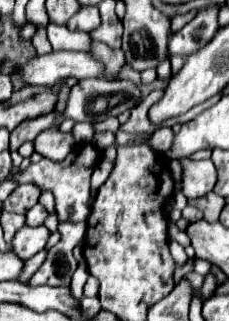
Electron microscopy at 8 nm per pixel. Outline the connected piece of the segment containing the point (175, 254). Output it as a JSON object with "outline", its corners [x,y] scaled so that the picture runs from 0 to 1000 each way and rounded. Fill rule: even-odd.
{"outline":[[[742,751],[738,776],[769,822],[799,826],[817,813],[821,798],[808,788],[808,776],[769,751]]]}

